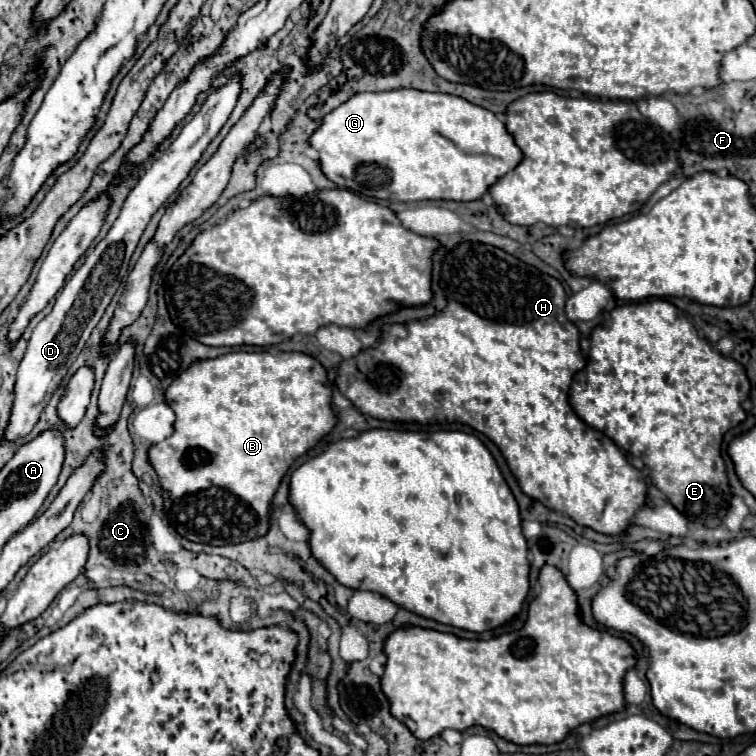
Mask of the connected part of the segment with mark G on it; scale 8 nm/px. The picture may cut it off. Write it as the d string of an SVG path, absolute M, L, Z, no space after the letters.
M412 88L352 96L322 120L310 144L320 152L322 172L338 188L398 202L480 200L524 158L490 110L458 96Z

